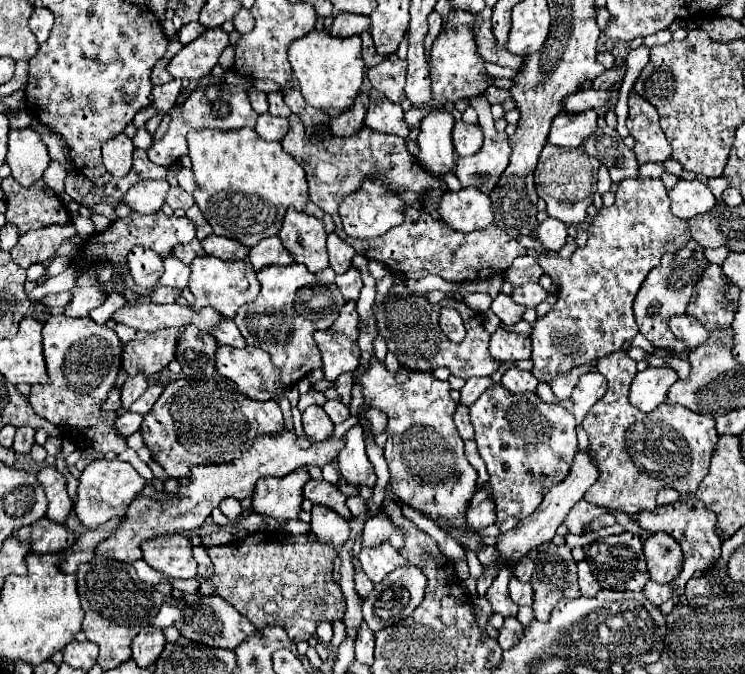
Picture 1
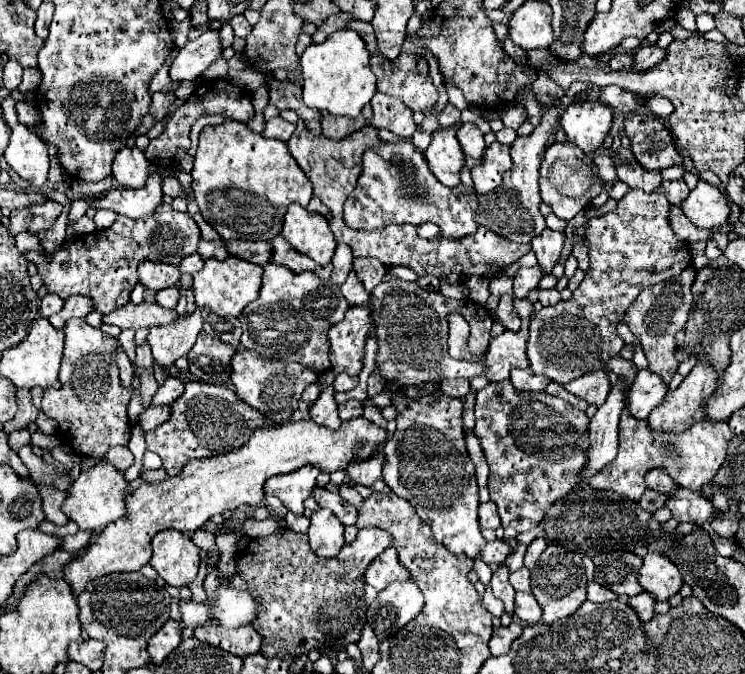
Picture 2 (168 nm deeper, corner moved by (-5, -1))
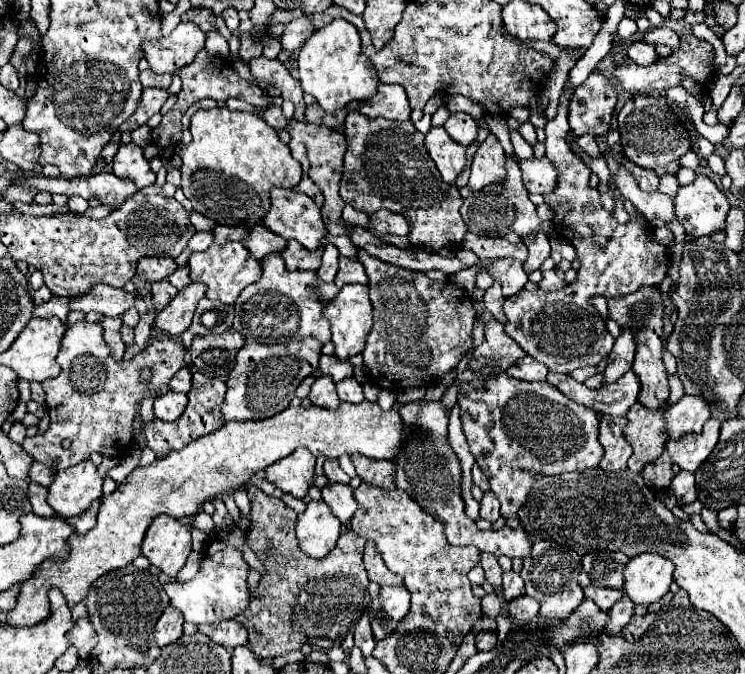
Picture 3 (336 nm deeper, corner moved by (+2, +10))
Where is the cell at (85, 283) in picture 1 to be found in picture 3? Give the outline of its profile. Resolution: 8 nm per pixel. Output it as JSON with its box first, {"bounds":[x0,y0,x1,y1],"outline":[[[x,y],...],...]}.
{"bounds":[33,297,69,321],"outline":[[[51,297],[47,303],[35,307],[33,315],[35,317],[43,317],[43,319],[51,319],[51,317],[59,317],[63,321],[67,321],[67,315],[69,315],[69,299],[65,297]]]}

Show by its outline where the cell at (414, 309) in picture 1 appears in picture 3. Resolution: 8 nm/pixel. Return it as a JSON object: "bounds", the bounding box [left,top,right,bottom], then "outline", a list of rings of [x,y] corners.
{"bounds":[357,249,475,391],"outline":[[[357,249],[357,259],[363,263],[369,277],[369,295],[375,313],[375,325],[367,337],[367,347],[363,351],[363,361],[373,379],[369,379],[379,389],[403,391],[409,387],[427,387],[431,381],[437,381],[443,373],[455,369],[461,357],[473,347],[473,323],[475,309],[467,291],[459,289],[449,279],[433,281],[421,271],[409,271],[377,257],[371,257],[365,249]]]}

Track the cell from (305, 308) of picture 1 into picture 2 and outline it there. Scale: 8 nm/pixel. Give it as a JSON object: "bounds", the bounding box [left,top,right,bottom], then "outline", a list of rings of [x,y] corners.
{"bounds":[238,262,350,374],"outline":[[[268,262],[264,266],[264,276],[262,276],[262,288],[260,288],[260,296],[258,300],[250,302],[244,310],[242,316],[238,316],[238,320],[242,322],[242,346],[248,350],[256,350],[260,356],[266,358],[274,358],[274,360],[290,360],[290,362],[298,362],[318,374],[326,372],[330,368],[328,362],[328,338],[326,332],[332,324],[340,322],[344,318],[346,308],[350,308],[350,304],[346,304],[346,298],[340,292],[340,286],[334,284],[332,280],[322,282],[314,272],[302,272],[302,274],[294,274],[288,268],[282,268],[278,264]]]}

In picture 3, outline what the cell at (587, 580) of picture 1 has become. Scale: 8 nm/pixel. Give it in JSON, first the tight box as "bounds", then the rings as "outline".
{"bounds":[585,585,625,611],"outline":[[[589,585],[585,589],[585,597],[591,599],[601,611],[609,611],[617,601],[623,599],[623,595],[625,593],[619,591],[619,589],[599,589],[595,585]]]}

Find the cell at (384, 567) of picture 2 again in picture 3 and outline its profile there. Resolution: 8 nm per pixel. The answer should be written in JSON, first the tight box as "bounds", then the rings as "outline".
{"bounds":[363,541,403,587],"outline":[[[367,541],[363,561],[365,561],[365,569],[367,569],[367,573],[369,573],[369,579],[371,579],[373,583],[377,583],[377,585],[381,585],[381,587],[383,587],[383,585],[403,585],[403,577],[399,577],[399,575],[395,575],[395,573],[391,573],[391,571],[387,569],[387,565],[385,565],[381,553],[377,551],[377,545],[375,545],[375,543]]]}

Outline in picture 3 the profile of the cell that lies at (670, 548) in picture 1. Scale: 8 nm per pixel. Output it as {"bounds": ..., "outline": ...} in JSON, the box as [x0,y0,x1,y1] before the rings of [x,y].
{"bounds":[623,553,673,605],"outline":[[[643,553],[633,557],[625,567],[623,591],[635,605],[651,605],[659,601],[673,583],[673,563],[659,553]]]}

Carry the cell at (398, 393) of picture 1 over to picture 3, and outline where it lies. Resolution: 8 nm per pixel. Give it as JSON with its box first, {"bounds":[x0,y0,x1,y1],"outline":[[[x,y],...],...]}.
{"bounds":[395,401,533,559],"outline":[[[439,401],[423,403],[407,403],[401,405],[399,409],[403,423],[413,425],[423,431],[423,435],[415,433],[403,447],[401,455],[395,459],[397,463],[397,473],[395,473],[395,483],[399,489],[407,491],[421,507],[425,513],[435,517],[447,535],[447,541],[451,545],[475,545],[479,551],[493,553],[495,557],[507,555],[507,557],[519,557],[525,559],[531,553],[533,543],[529,541],[529,535],[523,527],[501,527],[499,531],[483,531],[475,525],[473,519],[469,519],[463,509],[463,499],[461,497],[461,473],[459,473],[459,463],[455,461],[455,453],[447,441],[447,421],[449,413]]]}

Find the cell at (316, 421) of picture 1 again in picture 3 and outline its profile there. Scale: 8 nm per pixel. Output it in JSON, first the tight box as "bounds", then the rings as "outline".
{"bounds":[309,375,341,409],"outline":[[[323,375],[319,377],[313,385],[311,385],[311,393],[309,393],[309,399],[313,405],[317,407],[325,407],[325,409],[335,409],[341,401],[337,397],[337,391],[335,391],[335,383],[329,375]]]}

